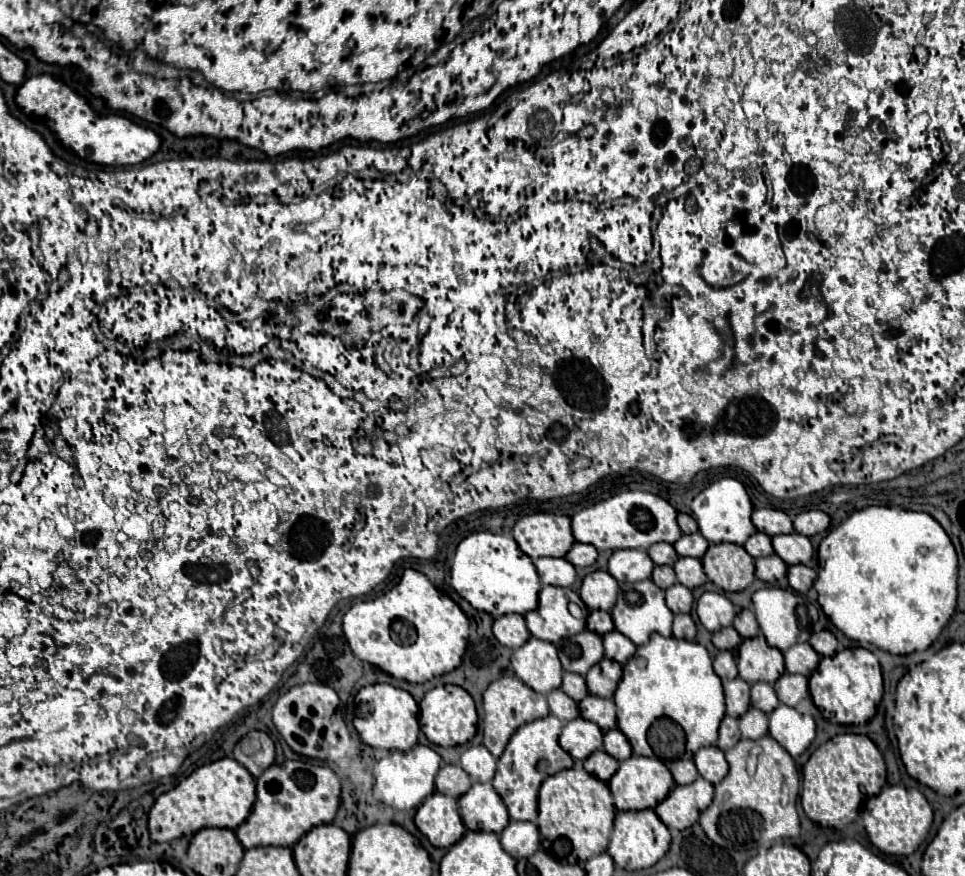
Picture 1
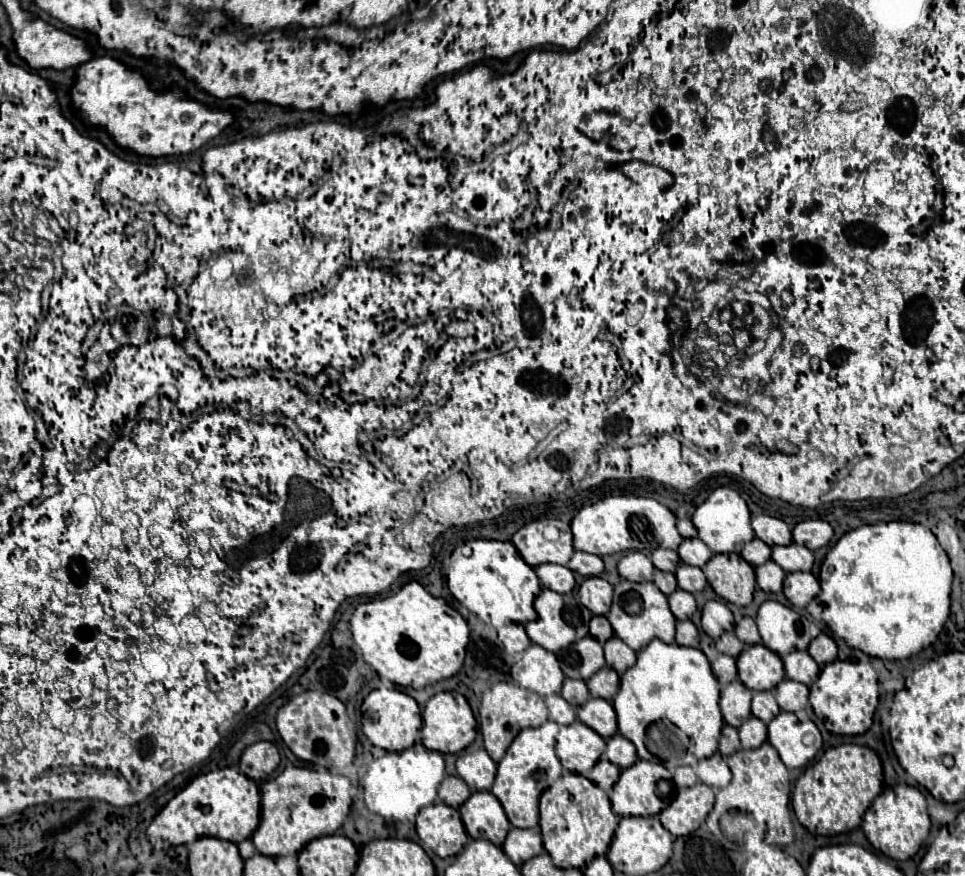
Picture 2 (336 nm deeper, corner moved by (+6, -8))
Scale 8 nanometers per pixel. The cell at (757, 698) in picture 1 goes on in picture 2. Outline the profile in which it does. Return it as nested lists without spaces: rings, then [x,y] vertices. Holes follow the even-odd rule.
[[[755,692],[753,694],[753,704],[751,704],[751,714],[763,720],[765,724],[771,722],[777,714],[781,712],[775,696],[771,692]]]

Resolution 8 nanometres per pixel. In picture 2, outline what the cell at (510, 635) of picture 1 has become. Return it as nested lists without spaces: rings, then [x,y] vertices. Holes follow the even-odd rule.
[[[507,624],[507,626],[501,630],[499,638],[501,638],[501,642],[503,642],[503,646],[505,646],[505,650],[507,650],[509,654],[523,652],[523,650],[531,644],[531,640],[529,640],[529,636],[525,634],[525,628],[523,628],[521,624]]]

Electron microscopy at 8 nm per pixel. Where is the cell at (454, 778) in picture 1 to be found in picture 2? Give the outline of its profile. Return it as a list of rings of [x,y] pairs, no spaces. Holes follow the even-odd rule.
[[[445,776],[439,786],[439,802],[453,806],[453,808],[459,808],[461,802],[469,798],[469,794],[471,794],[469,788],[457,776]]]

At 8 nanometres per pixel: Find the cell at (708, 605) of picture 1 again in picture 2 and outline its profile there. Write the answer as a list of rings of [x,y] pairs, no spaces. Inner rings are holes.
[[[709,600],[701,612],[701,628],[713,640],[717,640],[723,632],[733,632],[731,610],[723,602]]]

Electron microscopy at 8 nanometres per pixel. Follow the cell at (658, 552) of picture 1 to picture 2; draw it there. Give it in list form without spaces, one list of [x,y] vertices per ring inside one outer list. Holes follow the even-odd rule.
[[[657,548],[653,550],[651,554],[651,562],[657,570],[663,570],[663,572],[675,572],[677,566],[679,566],[679,556],[675,550],[665,550],[665,548]]]

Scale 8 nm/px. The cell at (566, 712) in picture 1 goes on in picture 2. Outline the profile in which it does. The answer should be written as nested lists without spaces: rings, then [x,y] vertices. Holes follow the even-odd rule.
[[[559,694],[547,696],[545,698],[547,710],[549,710],[549,718],[557,724],[573,724],[575,722],[575,712],[571,708],[569,702],[565,702],[565,698],[561,698]]]

